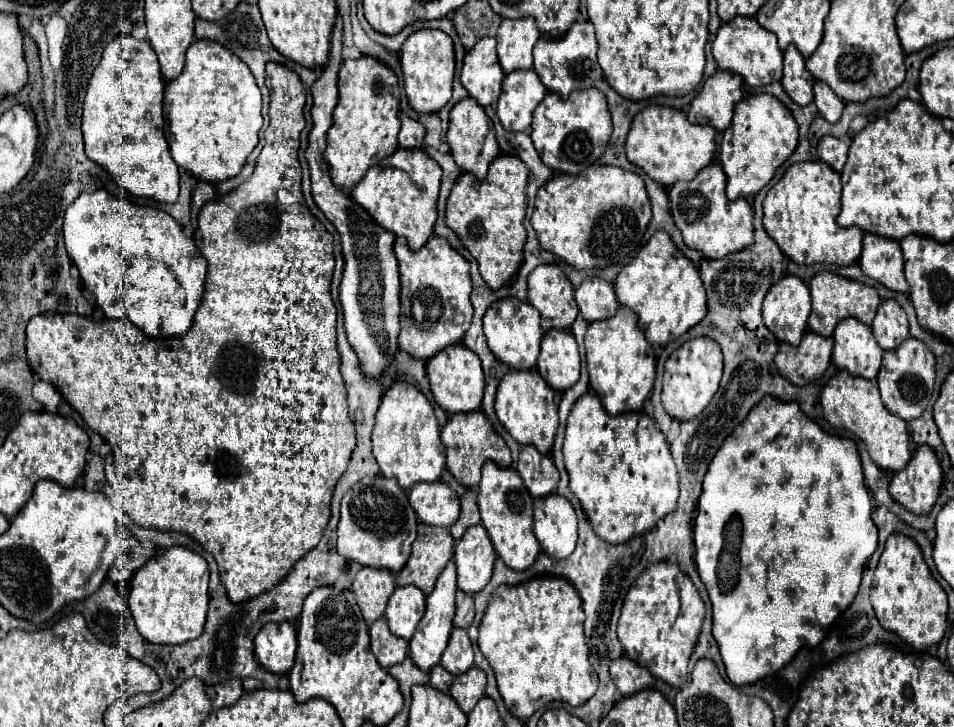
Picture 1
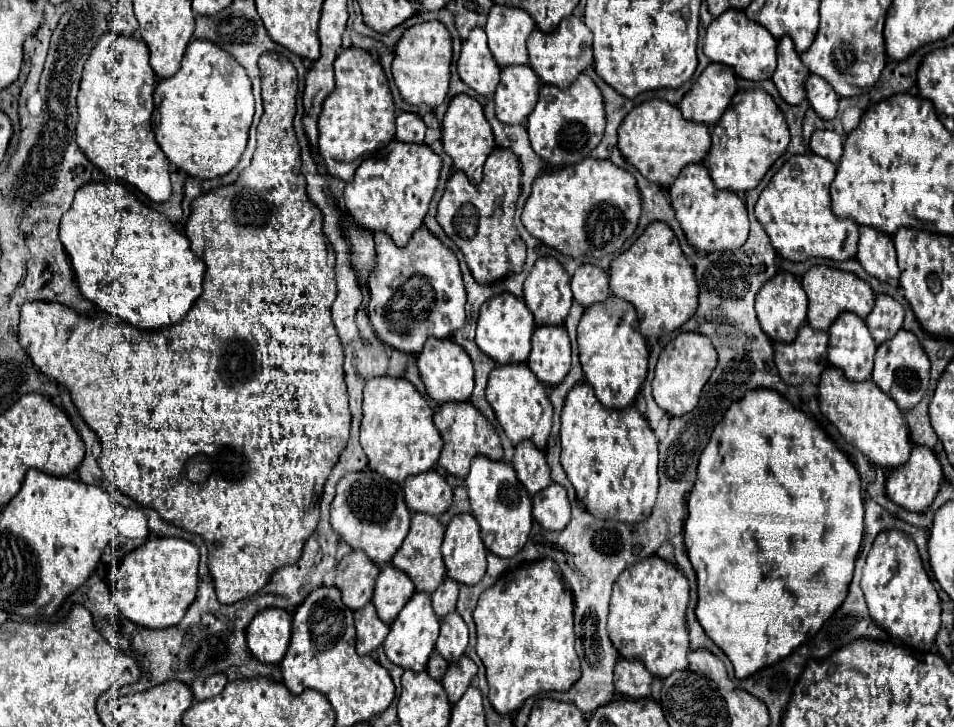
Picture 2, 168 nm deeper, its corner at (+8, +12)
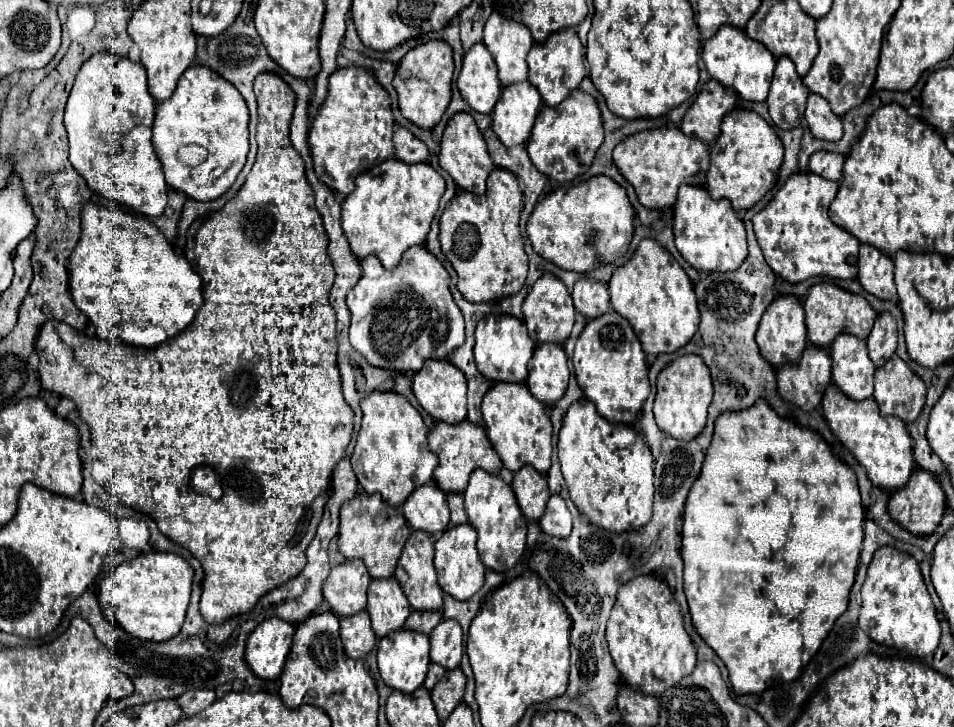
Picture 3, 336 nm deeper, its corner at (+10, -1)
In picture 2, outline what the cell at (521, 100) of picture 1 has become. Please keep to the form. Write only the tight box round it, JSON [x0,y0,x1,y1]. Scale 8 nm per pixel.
[494,65,540,125]

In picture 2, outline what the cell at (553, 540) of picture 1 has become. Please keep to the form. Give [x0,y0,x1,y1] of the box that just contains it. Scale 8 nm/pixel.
[532,483,570,531]

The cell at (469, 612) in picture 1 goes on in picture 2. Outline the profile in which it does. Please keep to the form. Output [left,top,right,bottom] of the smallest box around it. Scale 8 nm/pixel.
[432,577,460,617]

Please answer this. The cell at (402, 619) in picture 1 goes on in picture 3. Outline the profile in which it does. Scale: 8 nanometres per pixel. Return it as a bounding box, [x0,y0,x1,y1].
[368,578,410,638]

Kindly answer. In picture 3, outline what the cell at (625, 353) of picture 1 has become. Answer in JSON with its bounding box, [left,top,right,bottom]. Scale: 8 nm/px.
[572,312,650,424]

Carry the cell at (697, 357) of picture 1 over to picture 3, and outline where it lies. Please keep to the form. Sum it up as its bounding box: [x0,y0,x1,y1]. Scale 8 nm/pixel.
[654,354,712,440]

